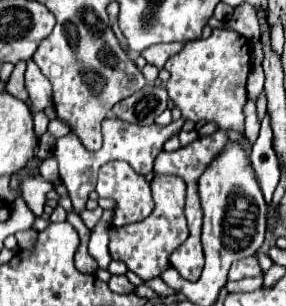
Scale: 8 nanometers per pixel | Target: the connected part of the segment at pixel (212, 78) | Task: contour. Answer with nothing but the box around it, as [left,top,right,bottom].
[166,28,250,132]

